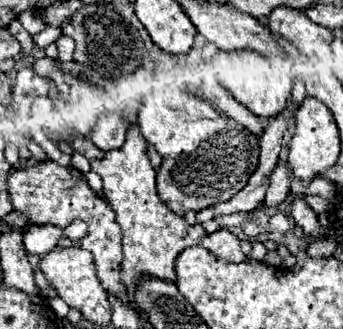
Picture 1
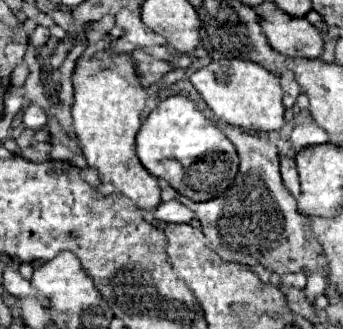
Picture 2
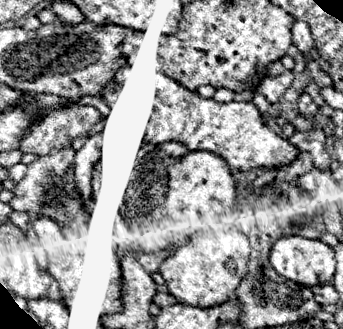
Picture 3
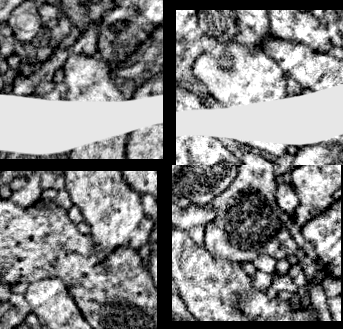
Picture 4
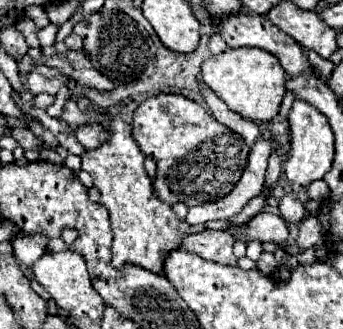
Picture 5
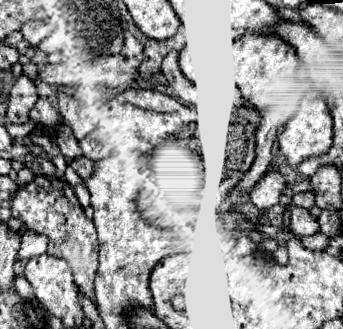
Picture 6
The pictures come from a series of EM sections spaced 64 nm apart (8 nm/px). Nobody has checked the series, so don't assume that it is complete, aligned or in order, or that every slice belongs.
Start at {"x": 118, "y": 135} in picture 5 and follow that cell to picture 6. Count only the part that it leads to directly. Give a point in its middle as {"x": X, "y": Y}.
{"x": 126, "y": 254}

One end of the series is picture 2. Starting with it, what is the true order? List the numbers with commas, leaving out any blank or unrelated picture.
2, 4, 3, 5, 1, 6

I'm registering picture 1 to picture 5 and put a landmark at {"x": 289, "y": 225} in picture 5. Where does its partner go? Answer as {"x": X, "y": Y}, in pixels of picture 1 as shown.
{"x": 297, "y": 223}

